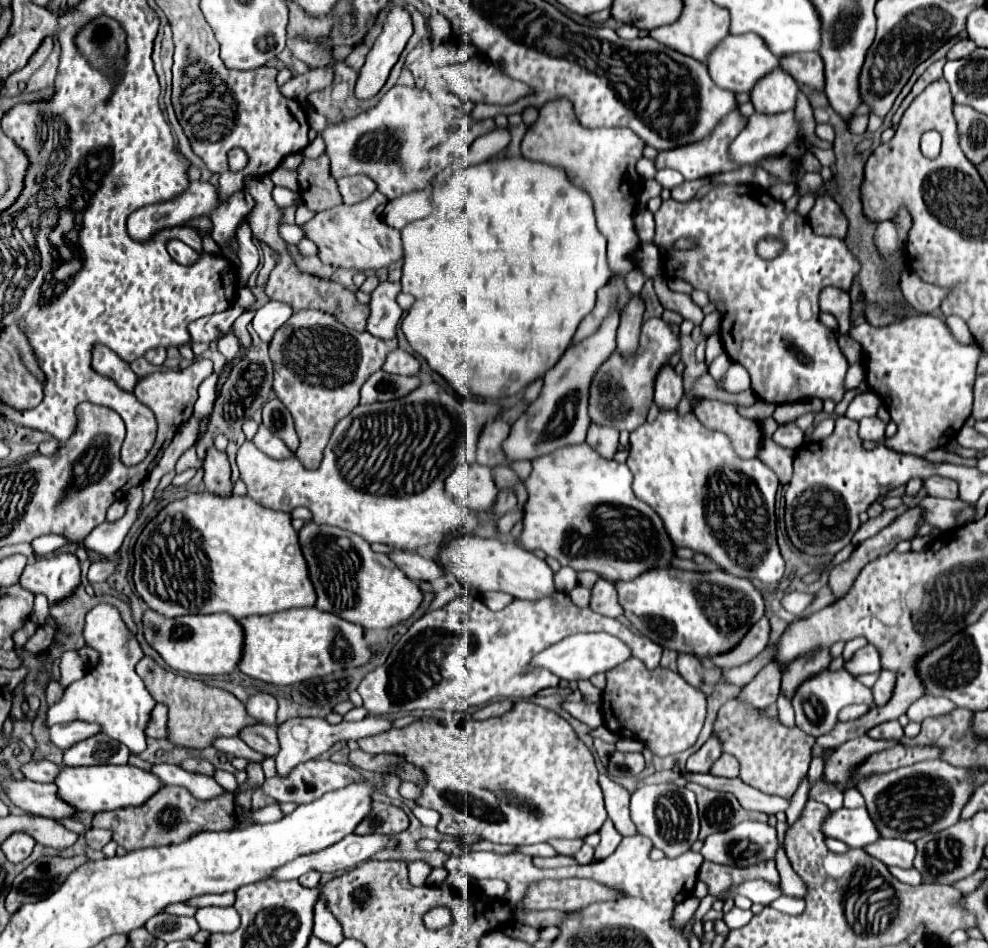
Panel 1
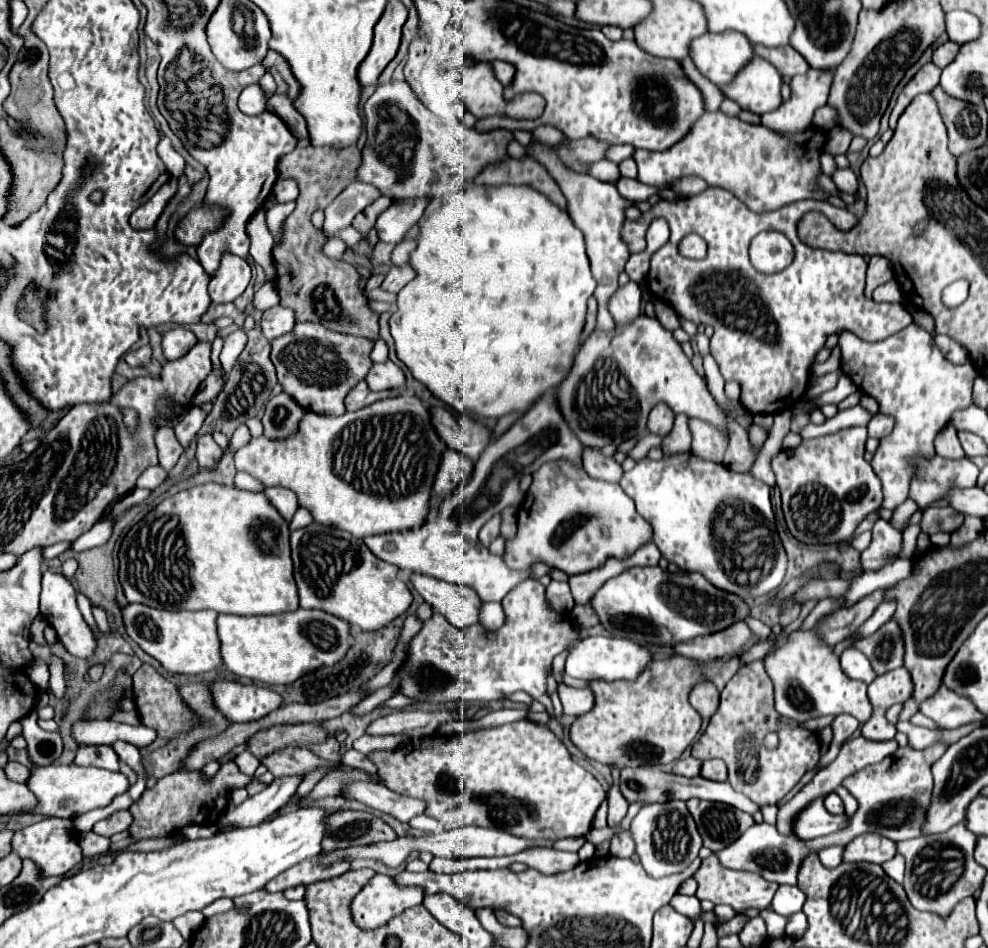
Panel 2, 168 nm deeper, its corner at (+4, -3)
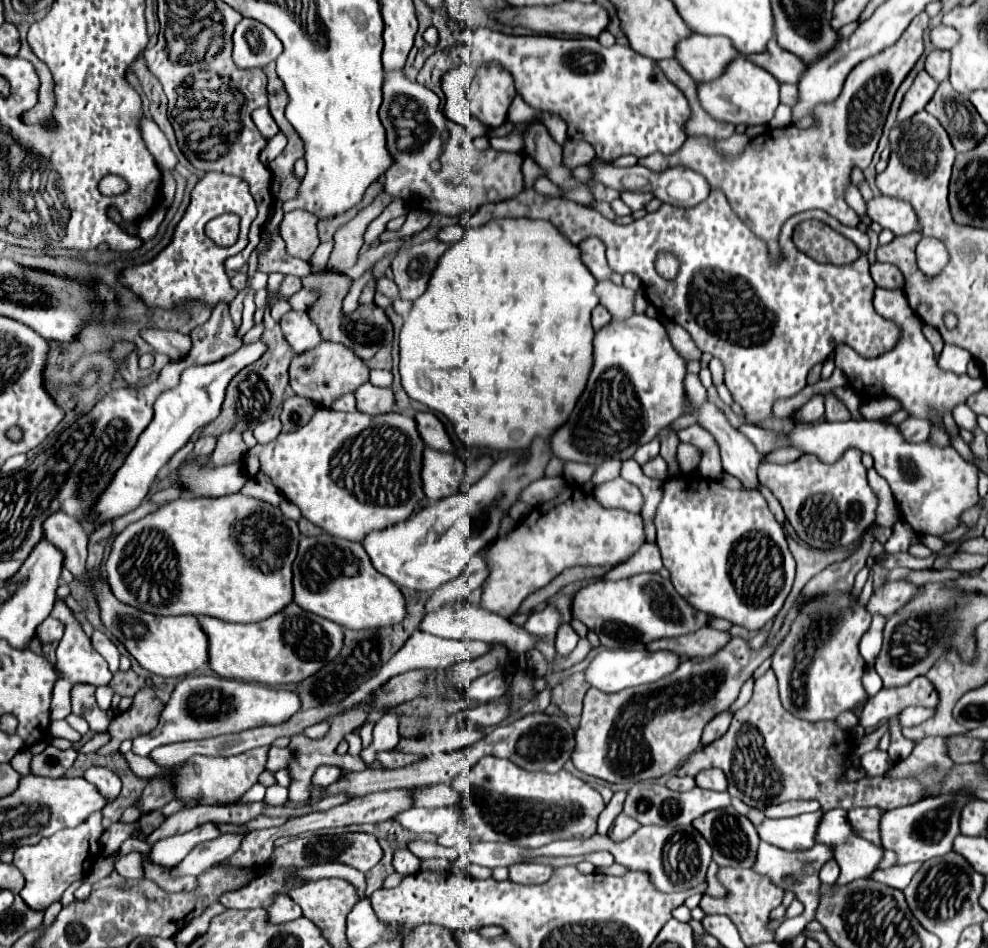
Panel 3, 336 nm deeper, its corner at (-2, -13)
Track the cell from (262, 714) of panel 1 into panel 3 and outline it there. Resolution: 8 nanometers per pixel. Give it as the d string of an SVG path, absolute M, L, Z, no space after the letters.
M212 675L186 677L176 685L170 701L166 703L166 709L160 715L160 725L152 733L132 739L132 751L136 755L148 757L156 747L178 741L206 739L262 725L280 725L288 721L298 709L300 699L292 691L272 689L258 683L240 683L234 679L220 679Z

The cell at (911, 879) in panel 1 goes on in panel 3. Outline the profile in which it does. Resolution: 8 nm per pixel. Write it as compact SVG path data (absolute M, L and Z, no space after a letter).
M908 863L908 865L894 865L890 869L878 869L872 875L872 879L902 891L902 889L908 887L908 883L910 883L910 879L912 879L912 875L916 873L918 867L920 867L920 863Z

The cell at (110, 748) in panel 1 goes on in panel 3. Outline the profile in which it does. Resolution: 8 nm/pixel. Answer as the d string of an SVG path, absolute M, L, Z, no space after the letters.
M92 765L92 767L86 769L84 779L88 779L90 783L94 783L104 795L110 795L110 799L118 797L120 787L122 787L120 777L112 769L108 769L108 767L96 767L96 765Z

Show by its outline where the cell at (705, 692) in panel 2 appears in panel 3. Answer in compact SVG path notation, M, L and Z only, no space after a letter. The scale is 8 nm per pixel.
M722 711L722 713L718 713L718 715L704 727L702 743L708 745L708 743L716 741L718 737L722 737L722 735L728 731L730 721L732 721L732 713L730 713L730 711Z

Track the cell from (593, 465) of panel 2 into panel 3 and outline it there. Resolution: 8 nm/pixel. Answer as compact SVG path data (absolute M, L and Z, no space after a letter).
M616 477L612 481L596 485L592 495L604 507L616 507L616 509L628 509L628 511L640 513L640 509L644 505L640 489L622 477Z

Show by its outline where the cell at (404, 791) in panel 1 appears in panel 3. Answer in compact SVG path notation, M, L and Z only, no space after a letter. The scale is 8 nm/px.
M410 807L400 811L394 821L398 821L404 829L414 833L442 833L446 825L458 821L458 813L450 807L442 809L426 809L426 807Z

